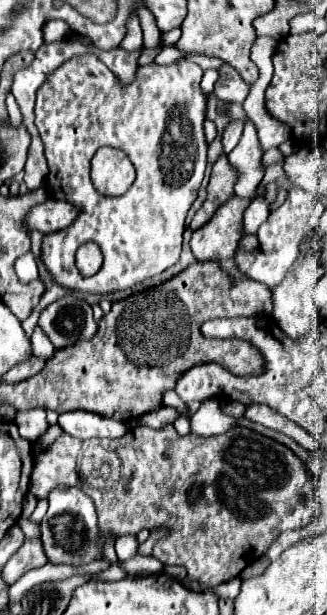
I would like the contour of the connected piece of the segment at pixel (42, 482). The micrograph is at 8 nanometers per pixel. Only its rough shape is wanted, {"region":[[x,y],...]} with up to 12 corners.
{"region":[[62,433],[36,455],[30,493],[78,485],[84,441]]}

